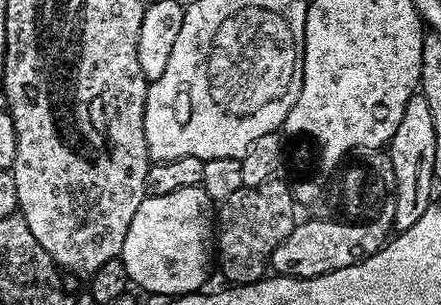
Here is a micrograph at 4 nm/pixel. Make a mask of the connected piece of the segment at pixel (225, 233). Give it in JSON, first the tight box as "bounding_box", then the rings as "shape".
{"bounding_box":[216,178,296,286],"shape":[[[282,178],[266,180],[260,186],[236,190],[227,200],[221,201],[216,208],[216,268],[222,271],[225,283],[230,286],[254,284],[263,279],[270,268],[270,255],[288,234],[292,234],[296,223],[294,217],[296,196]]]}

